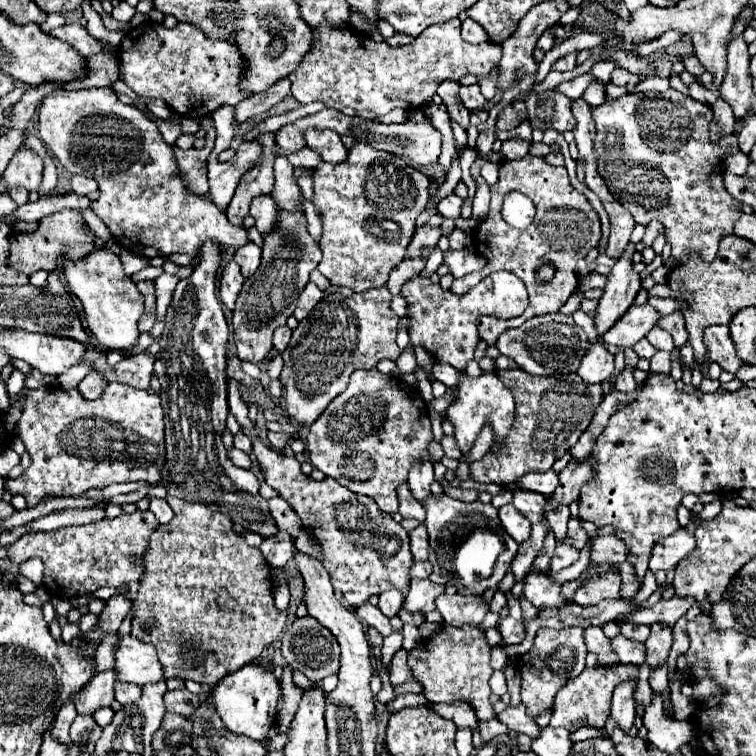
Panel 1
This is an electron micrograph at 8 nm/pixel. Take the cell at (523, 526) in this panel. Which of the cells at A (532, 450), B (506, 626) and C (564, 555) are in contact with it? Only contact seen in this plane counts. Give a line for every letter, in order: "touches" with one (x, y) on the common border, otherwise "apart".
A: apart
B: apart
C: apart

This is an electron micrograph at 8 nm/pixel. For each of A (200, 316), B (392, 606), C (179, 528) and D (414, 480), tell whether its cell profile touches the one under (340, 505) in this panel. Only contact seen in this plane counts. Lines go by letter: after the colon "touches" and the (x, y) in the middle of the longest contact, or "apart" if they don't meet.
A: touches (227, 396)
B: touches (392, 589)
C: apart
D: apart

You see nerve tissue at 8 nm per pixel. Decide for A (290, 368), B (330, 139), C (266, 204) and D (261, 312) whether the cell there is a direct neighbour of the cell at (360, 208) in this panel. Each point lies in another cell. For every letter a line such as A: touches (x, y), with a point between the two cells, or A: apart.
A: touches (370, 289)
B: touches (339, 162)
C: apart
D: touches (321, 255)

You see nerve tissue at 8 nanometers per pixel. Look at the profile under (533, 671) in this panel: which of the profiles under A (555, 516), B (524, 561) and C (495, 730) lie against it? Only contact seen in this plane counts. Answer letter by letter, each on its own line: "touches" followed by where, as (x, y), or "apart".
A: apart
B: apart
C: apart

